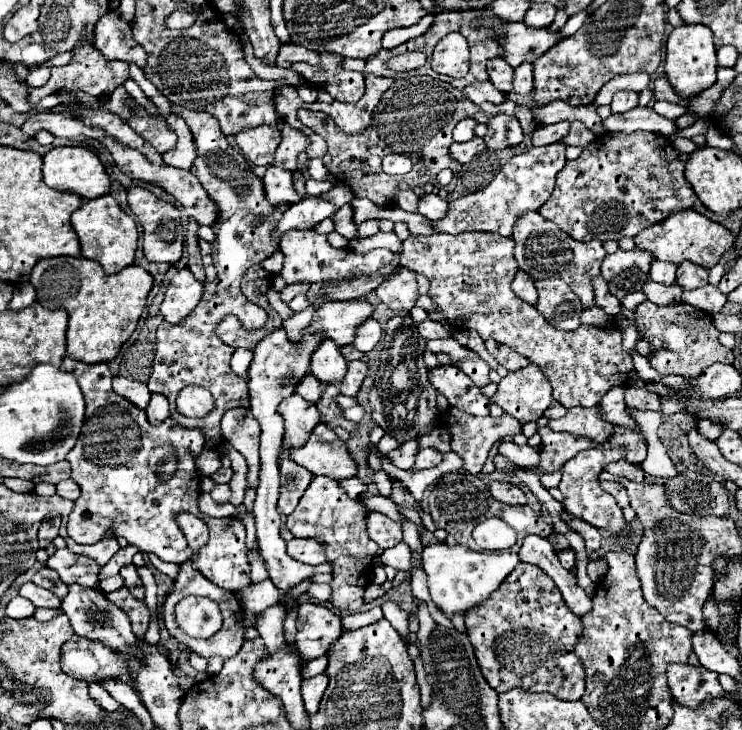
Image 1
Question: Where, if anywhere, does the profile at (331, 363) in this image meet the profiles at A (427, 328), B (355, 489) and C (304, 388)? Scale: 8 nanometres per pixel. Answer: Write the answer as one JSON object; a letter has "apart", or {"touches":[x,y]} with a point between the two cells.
{"A":"apart","B":"apart","C":{"touches":[315,376]}}

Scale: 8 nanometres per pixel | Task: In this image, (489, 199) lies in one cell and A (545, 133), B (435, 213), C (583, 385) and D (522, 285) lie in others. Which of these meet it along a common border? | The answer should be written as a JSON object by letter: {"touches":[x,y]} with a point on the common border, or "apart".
{"A":{"touches":[548,144]},"B":{"touches":[444,216]},"C":{"touches":[476,231]},"D":"apart"}

